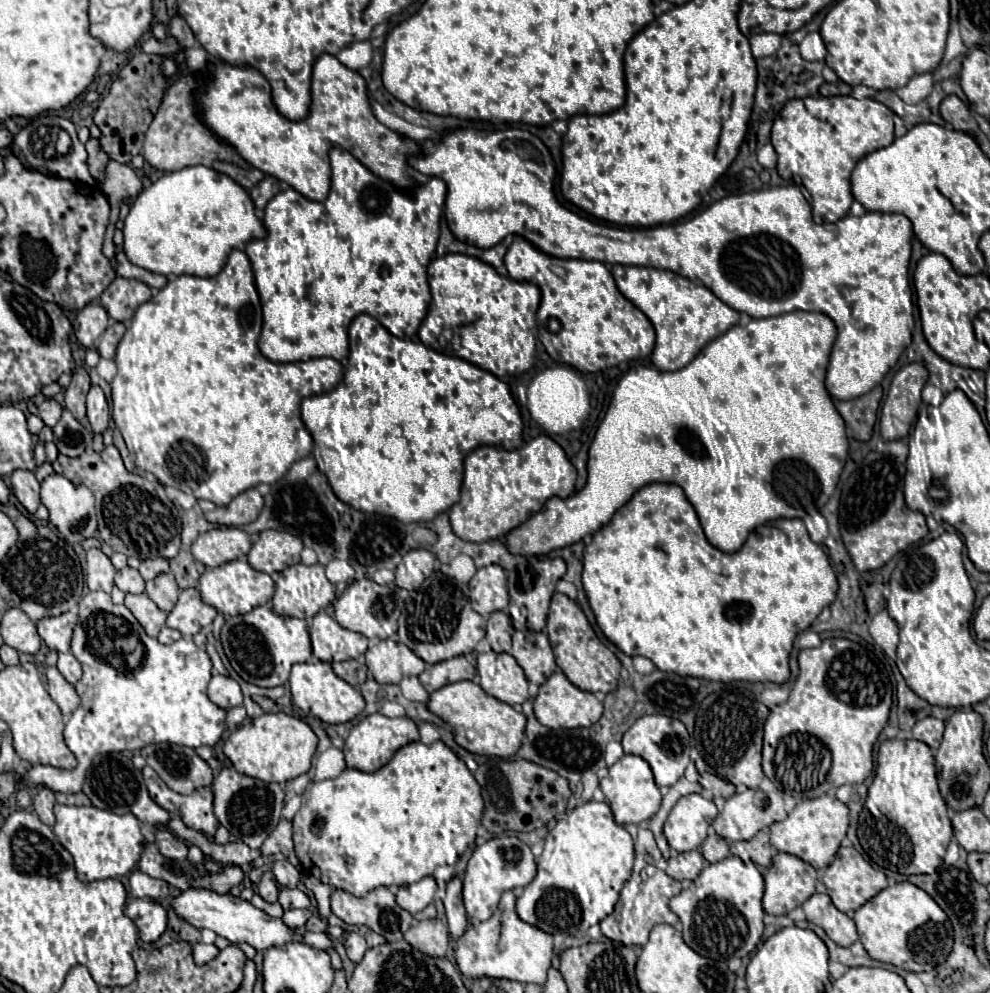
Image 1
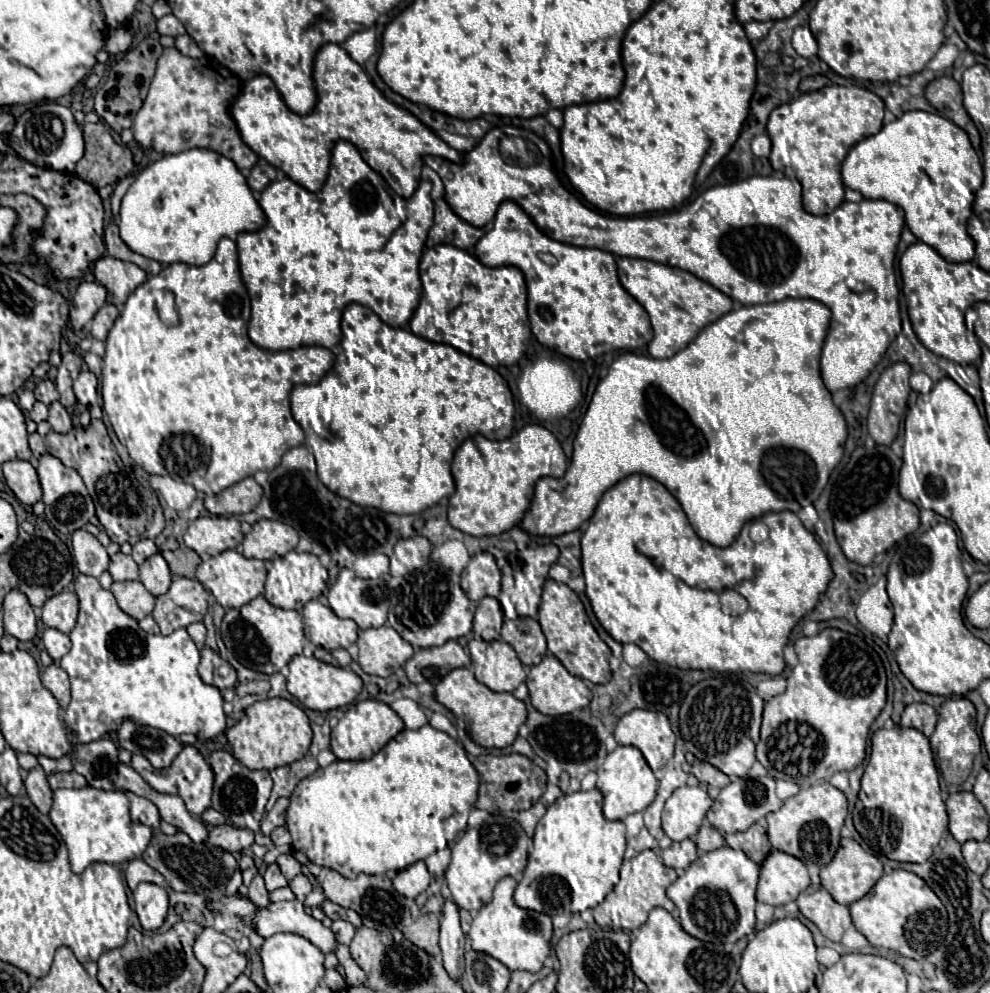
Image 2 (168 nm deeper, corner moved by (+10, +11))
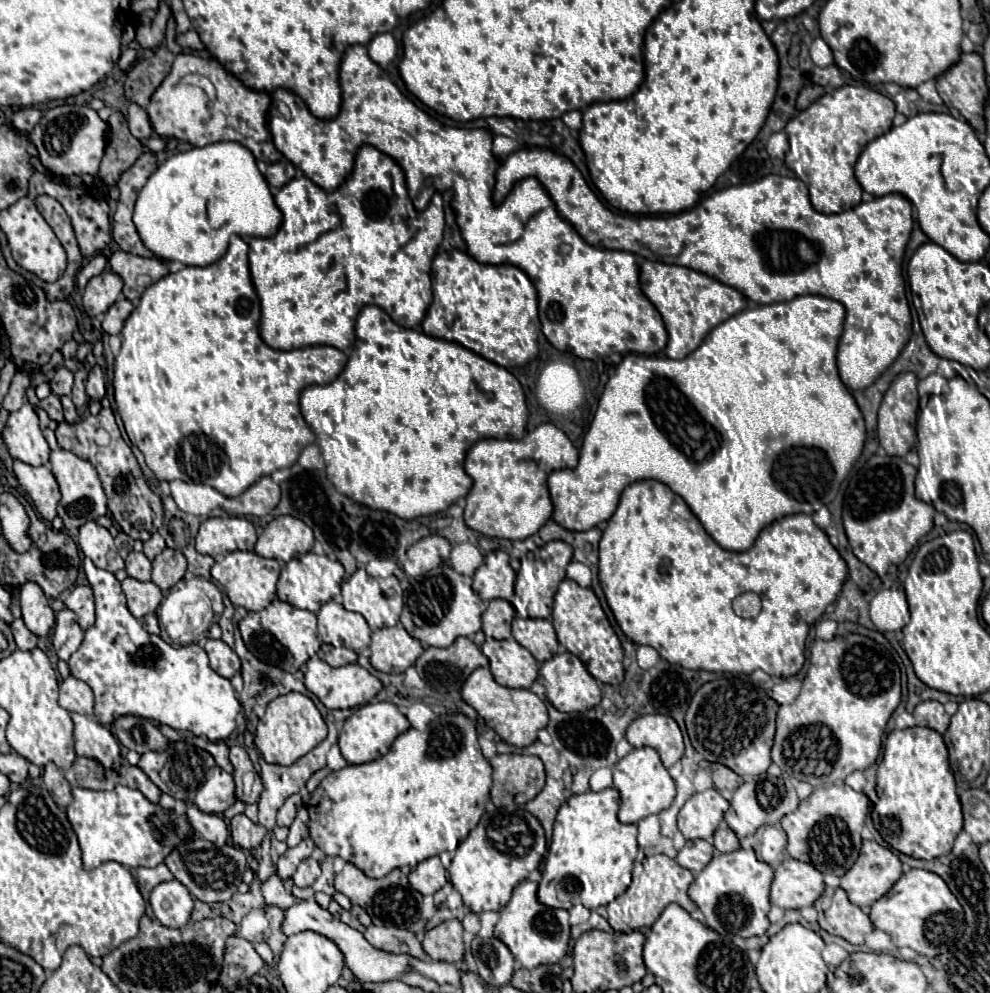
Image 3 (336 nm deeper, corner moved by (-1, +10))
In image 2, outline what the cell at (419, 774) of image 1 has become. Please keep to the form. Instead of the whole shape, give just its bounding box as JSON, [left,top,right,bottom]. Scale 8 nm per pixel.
[287,724,479,878]

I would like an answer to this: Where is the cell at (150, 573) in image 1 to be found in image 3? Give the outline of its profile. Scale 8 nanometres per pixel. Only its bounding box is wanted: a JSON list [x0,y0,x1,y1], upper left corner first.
[144,533,166,561]

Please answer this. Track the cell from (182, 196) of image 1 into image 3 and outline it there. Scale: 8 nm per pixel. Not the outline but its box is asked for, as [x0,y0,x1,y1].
[134,143,274,267]

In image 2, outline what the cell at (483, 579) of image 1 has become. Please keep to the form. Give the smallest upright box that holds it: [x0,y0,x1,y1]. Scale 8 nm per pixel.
[461,552,501,600]

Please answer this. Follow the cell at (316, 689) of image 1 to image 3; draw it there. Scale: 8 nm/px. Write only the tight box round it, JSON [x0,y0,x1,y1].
[306,657,382,709]

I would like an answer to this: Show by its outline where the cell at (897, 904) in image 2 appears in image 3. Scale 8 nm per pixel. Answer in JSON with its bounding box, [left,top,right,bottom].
[870,869,966,957]

